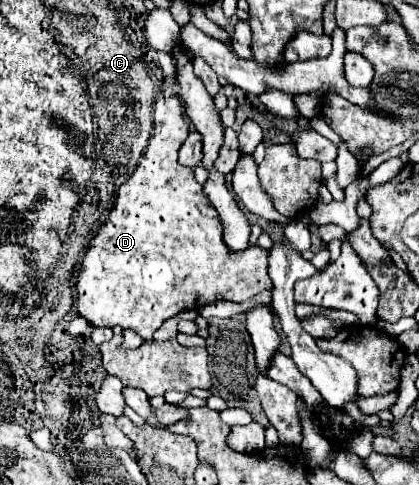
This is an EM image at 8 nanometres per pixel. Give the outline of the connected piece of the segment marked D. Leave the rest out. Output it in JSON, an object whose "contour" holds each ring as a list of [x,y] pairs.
{"contour":[[[162,96],[158,98],[156,106],[154,106],[154,134],[148,142],[148,148],[138,164],[138,168],[134,170],[132,178],[128,178],[120,188],[118,188],[118,194],[116,194],[116,204],[108,216],[108,220],[104,222],[104,228],[100,228],[100,232],[96,234],[96,238],[92,240],[92,248],[86,252],[84,256],[84,264],[82,264],[82,272],[78,276],[78,284],[76,284],[76,290],[78,290],[78,296],[76,296],[76,308],[78,308],[78,314],[84,316],[92,326],[122,326],[122,328],[130,328],[134,330],[136,334],[140,334],[142,338],[152,338],[152,334],[156,332],[156,328],[160,328],[160,324],[184,310],[200,310],[204,308],[206,304],[214,302],[214,300],[232,300],[232,302],[244,302],[248,298],[252,298],[254,294],[260,294],[260,292],[272,292],[272,284],[270,284],[270,276],[268,276],[268,250],[262,250],[260,246],[250,246],[242,252],[234,252],[232,248],[226,246],[226,242],[222,240],[222,222],[220,222],[220,216],[216,212],[216,208],[212,206],[210,198],[204,194],[204,186],[200,182],[196,182],[194,178],[194,168],[188,168],[188,166],[182,166],[178,162],[178,148],[182,146],[182,142],[186,140],[188,136],[188,124],[184,120],[184,110],[182,110],[182,104],[180,100],[174,96],[174,98],[168,98],[164,100]]]}

